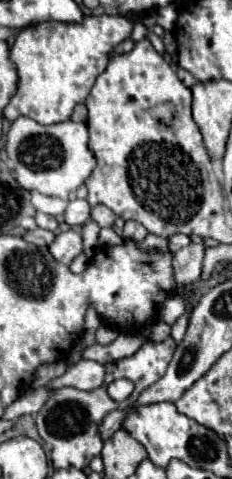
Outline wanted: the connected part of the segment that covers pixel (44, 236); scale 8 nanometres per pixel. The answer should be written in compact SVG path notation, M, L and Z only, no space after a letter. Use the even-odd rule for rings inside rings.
M36 228L36 230L28 230L28 232L24 232L22 238L28 240L30 244L36 244L36 246L48 246L48 244L52 244L52 240L54 240L54 232Z

